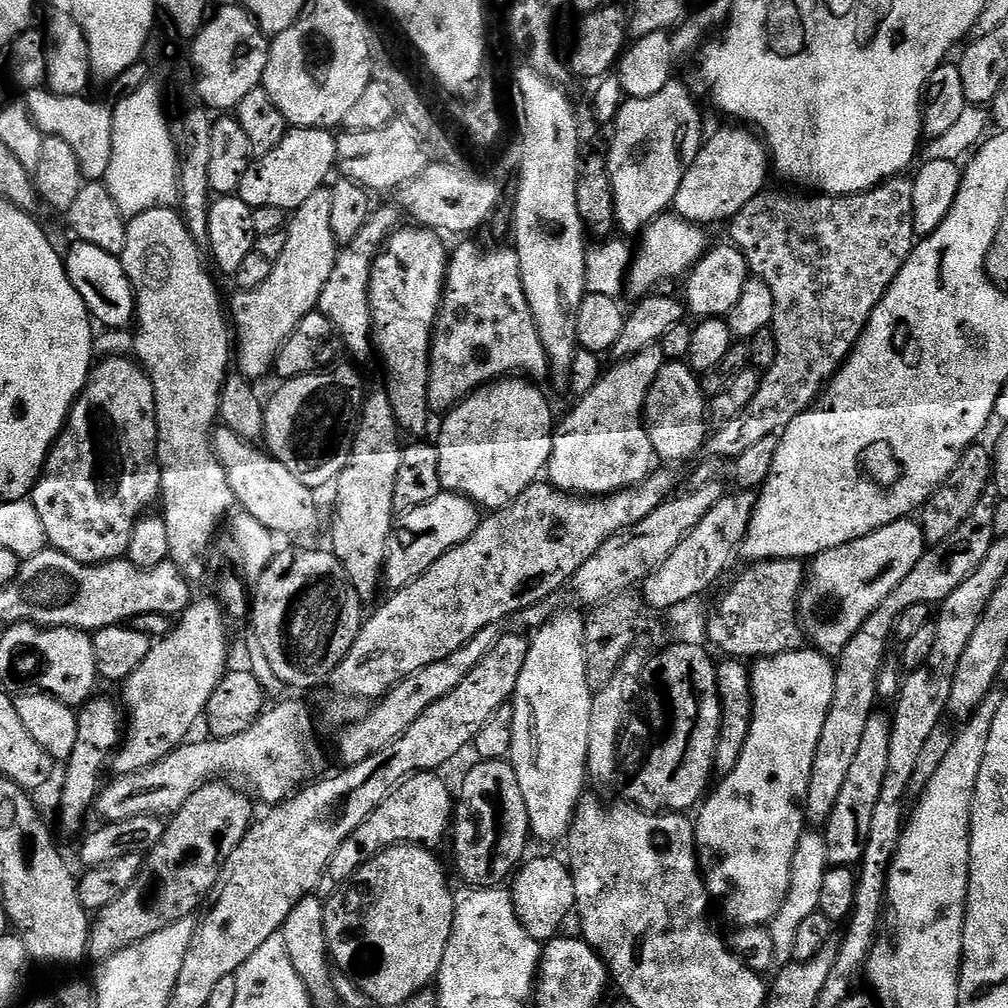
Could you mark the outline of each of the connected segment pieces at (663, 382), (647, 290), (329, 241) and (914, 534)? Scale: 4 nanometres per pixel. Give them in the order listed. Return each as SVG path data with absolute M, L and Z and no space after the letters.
M665 362L654 378L654 386L646 394L644 403L644 429L657 457L672 466L680 466L691 456L699 457L710 435L709 417L706 415L706 396L700 389L701 377L687 363Z
M665 214L662 216L655 216L652 221L648 223L647 228L642 233L640 245L635 245L632 263L628 269L626 277L626 292L627 295L632 295L632 298L642 298L649 295L662 280L672 280L675 276L683 277L685 273L693 269L700 259L708 252L710 242L703 227L699 224L692 224L688 220L683 220L681 216L675 214Z
M319 188L302 206L291 213L286 224L288 237L282 258L274 261L270 278L257 288L241 288L230 304L230 324L234 329L234 360L240 368L239 375L259 381L259 376L273 371L276 356L282 346L294 334L298 322L306 314L317 311L322 286L330 282L330 274L336 265L338 245L334 230L330 230L330 191Z
M905 518L877 528L868 536L851 540L849 544L820 553L807 565L804 589L800 592L798 605L798 619L807 643L829 658L839 657L846 642L850 642L850 638L854 638L854 634L862 630L862 622L866 622L866 618L870 618L870 614L874 614L874 610L878 610L878 606L886 602L894 586L898 586L898 582L902 582L902 578L906 578L906 574L914 570L925 551L924 529L915 519Z

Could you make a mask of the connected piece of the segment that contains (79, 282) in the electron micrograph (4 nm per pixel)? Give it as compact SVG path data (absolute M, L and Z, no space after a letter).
M76 240L69 246L64 256L64 269L78 294L82 294L82 302L86 302L88 314L97 325L105 324L108 330L124 330L133 323L136 315L136 295L132 289L130 278L126 278L126 270L120 257L106 250L98 250L98 246L90 246L90 242Z

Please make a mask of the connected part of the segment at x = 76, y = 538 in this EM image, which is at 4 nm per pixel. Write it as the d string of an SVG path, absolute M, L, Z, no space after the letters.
M128 356L101 359L88 373L84 389L68 412L68 421L48 452L44 471L32 487L30 499L34 510L38 510L38 518L42 518L48 544L83 564L121 559L128 551L136 524L160 495L157 446L156 399L148 373Z

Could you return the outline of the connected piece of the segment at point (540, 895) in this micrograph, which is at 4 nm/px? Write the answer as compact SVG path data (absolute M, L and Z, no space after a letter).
M540 856L537 860L521 863L518 871L511 877L510 891L513 909L517 912L522 926L534 938L547 942L561 935L568 915L573 915L576 907L574 898L574 878L572 870L563 859L555 860L552 856Z

